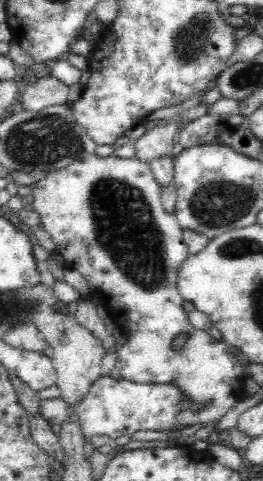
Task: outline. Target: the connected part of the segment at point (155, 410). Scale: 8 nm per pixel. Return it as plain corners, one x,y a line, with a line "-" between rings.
110,375
99,377
89,392
78,401
77,405
67,405
61,398
41,402
41,415
49,424
71,421
79,423
83,442
90,442
93,437
106,436
113,442
119,436
132,436
140,430
174,431
177,430
177,415
185,409
198,413
203,407
193,403
185,393
171,384
140,384
125,379
113,379

